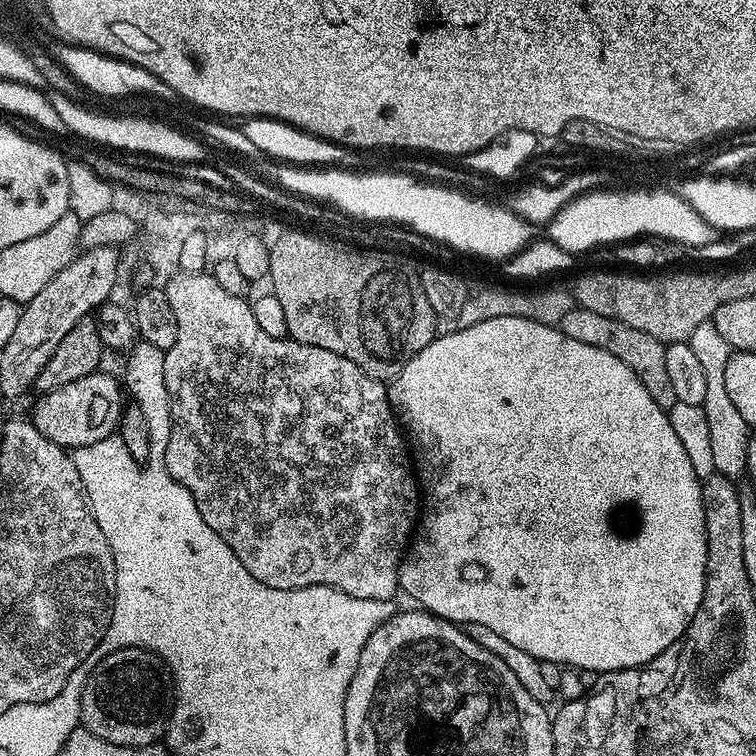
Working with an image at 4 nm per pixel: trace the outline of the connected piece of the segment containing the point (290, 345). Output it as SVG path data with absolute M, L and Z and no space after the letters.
M178 271L175 275L167 277L163 289L166 298L170 298L170 306L174 310L174 318L178 321L178 339L174 341L174 346L170 346L170 350L164 354L164 381L166 382L166 394L170 394L170 414L172 415L170 442L166 446L164 465L177 482L182 486L186 486L186 490L190 490L190 494L194 498L198 510L202 510L202 518L206 518L206 526L210 526L210 530L214 530L214 534L218 534L218 538L222 538L222 542L226 542L226 546L230 546L230 550L234 554L238 554L238 562L242 562L242 566L246 566L246 570L250 570L250 574L254 574L254 578L258 578L260 584L274 586L278 590L294 590L295 588L309 588L310 586L330 586L331 588L342 590L354 598L392 600L397 595L400 586L400 561L404 559L406 545L413 535L418 523L418 517L422 511L422 493L418 487L418 477L414 471L413 461L410 459L409 445L406 443L405 437L398 427L398 421L393 413L392 404L388 401L388 390L385 381L370 378L370 374L366 374L358 366L354 366L354 362L350 362L350 358L342 358L342 354L334 354L330 350L322 350L318 346L299 344L297 340L291 338L280 339L270 337L269 334L266 334L258 326L257 319L254 318L254 314L252 313L251 303L245 297L230 294L222 286L218 286L218 282L207 271Z

